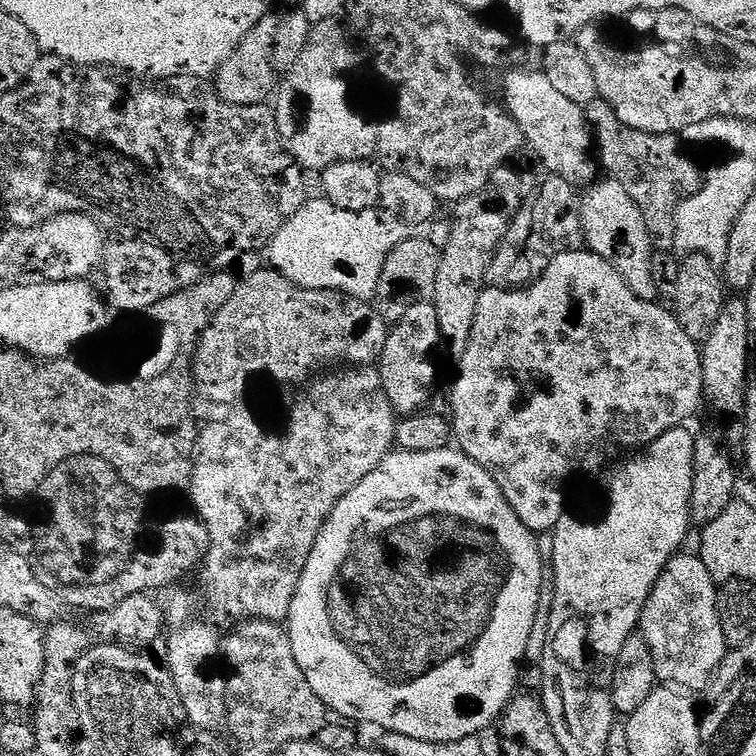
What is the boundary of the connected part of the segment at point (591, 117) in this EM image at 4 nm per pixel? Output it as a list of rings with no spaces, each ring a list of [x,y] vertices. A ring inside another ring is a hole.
[[[599,98],[583,105],[583,109],[586,122],[592,130],[594,152],[598,157],[599,167],[603,171],[605,168],[608,171],[605,173],[611,179],[622,182],[626,194],[630,194],[630,198],[634,198],[634,206],[638,206],[638,210],[642,210],[642,222],[646,222],[646,230],[652,239],[653,249],[671,249],[673,247],[676,204],[679,203],[682,194],[696,191],[702,181],[701,169],[696,169],[695,162],[688,156],[680,156],[681,137],[671,132],[643,132],[637,128],[626,126],[616,117],[615,110]]]

